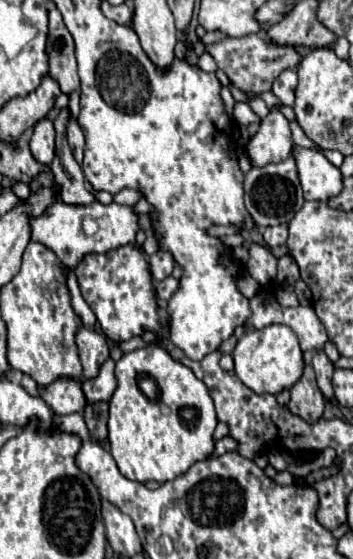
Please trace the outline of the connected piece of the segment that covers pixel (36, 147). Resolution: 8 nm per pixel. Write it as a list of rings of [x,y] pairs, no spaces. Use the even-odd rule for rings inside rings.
[[[42,119],[34,125],[34,135],[30,139],[30,151],[34,159],[42,165],[50,165],[54,159],[54,127],[50,119]]]

